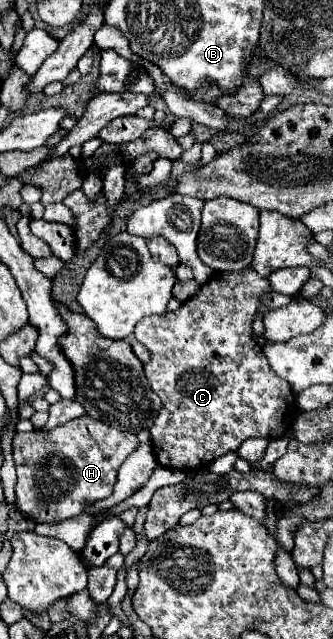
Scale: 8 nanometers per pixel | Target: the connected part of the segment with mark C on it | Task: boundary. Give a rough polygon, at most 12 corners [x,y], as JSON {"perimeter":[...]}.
{"perimeter":[[255,269],[141,319],[157,463],[283,437],[295,393],[253,339]]}

